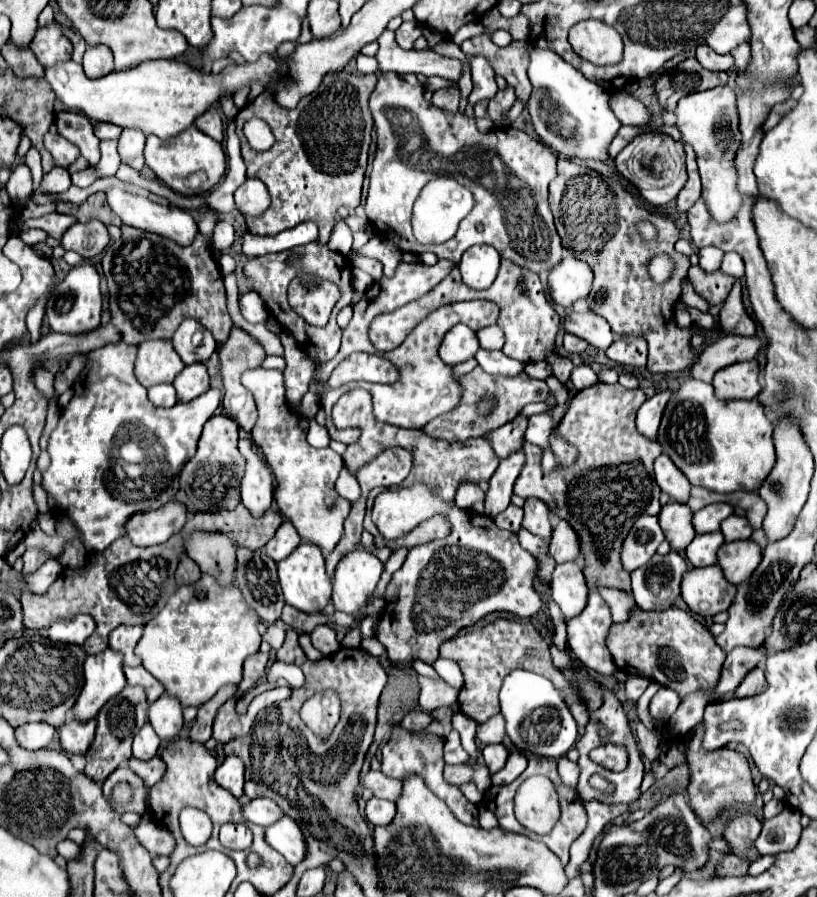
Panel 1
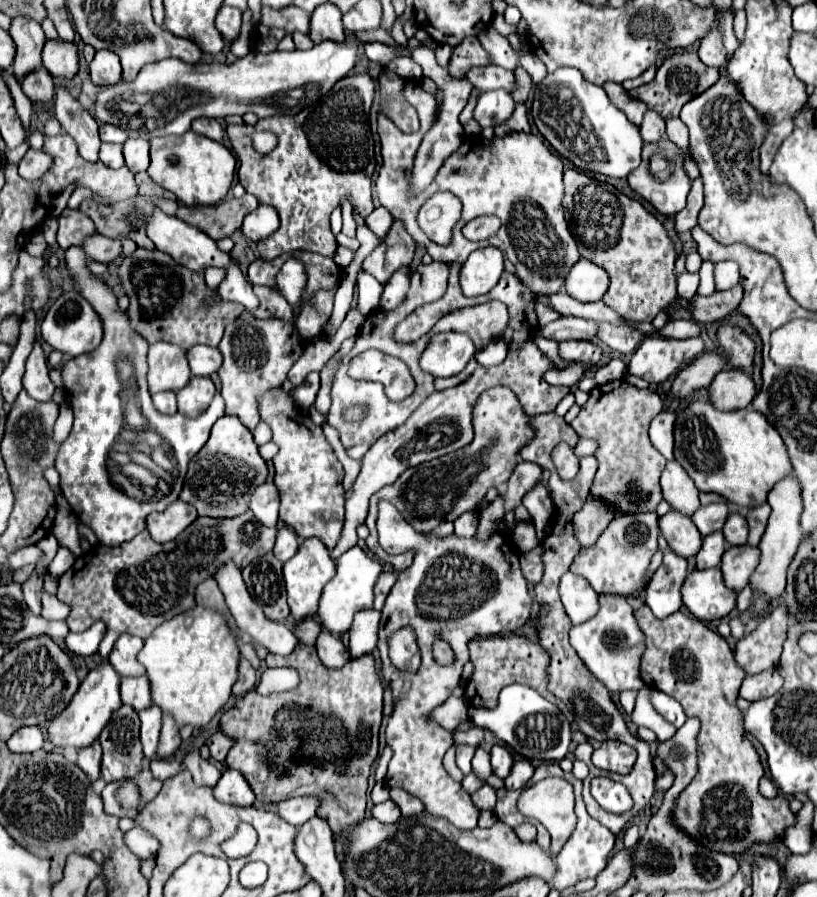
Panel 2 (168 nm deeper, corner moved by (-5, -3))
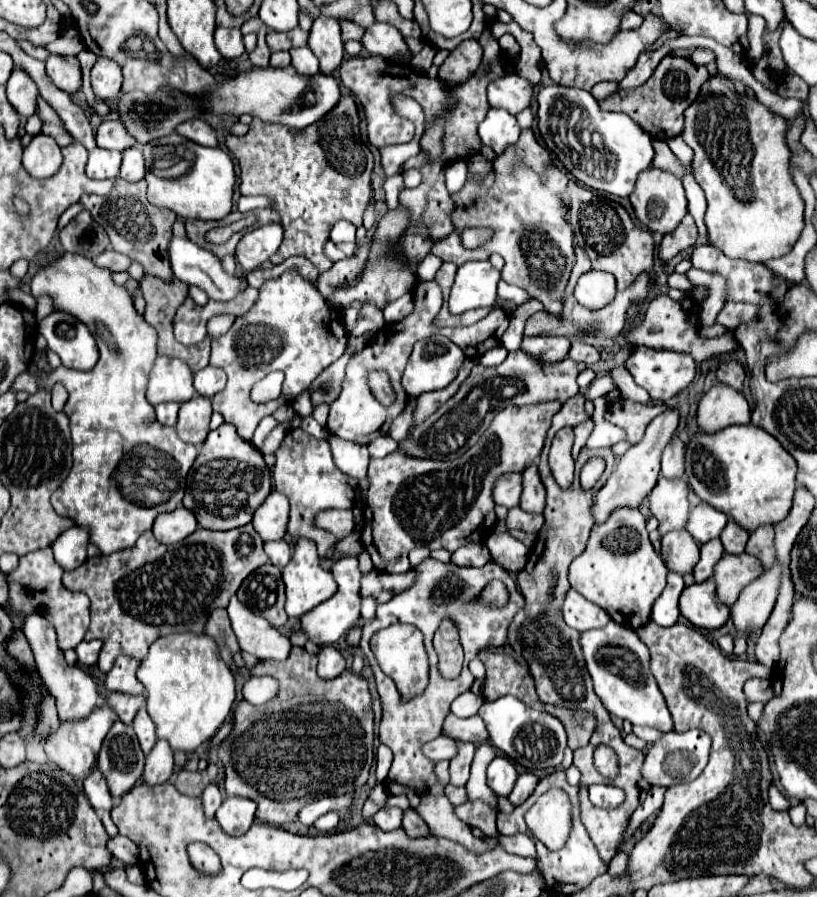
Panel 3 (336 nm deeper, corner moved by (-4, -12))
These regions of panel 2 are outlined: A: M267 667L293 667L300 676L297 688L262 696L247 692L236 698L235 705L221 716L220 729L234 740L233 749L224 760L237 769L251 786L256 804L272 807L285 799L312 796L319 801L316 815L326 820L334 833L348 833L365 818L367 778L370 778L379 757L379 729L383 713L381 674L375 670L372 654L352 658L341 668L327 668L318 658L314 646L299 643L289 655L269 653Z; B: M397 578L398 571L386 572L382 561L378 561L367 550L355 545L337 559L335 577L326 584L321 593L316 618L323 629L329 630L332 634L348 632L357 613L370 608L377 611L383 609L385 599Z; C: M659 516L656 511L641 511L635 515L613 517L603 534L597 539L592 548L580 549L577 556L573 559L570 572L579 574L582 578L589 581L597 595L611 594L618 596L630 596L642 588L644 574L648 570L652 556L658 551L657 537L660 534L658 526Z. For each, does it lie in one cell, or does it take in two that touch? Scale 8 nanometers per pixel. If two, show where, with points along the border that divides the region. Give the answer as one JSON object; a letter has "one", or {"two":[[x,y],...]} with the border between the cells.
{"A":"one","B":{"two":[[384,570],[379,575],[373,588],[373,607]]},"C":"one"}

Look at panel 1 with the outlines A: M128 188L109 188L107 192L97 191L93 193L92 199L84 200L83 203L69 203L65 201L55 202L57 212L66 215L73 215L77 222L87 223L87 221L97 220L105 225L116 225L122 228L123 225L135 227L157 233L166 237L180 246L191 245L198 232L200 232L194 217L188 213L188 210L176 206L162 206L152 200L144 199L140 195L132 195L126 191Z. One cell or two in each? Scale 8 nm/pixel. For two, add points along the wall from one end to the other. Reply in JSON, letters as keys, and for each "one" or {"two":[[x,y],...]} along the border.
{"A":{"two":[[105,192],[108,206],[123,224]]}}

